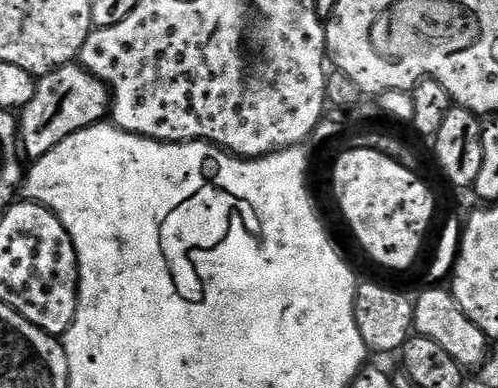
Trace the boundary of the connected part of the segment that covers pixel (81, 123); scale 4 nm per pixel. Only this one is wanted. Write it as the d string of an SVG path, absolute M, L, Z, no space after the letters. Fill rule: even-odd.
M81 65L57 67L37 79L32 100L20 111L20 146L30 160L43 158L60 140L89 126L99 125L111 113L112 95L109 86Z

